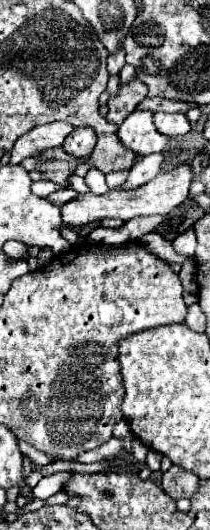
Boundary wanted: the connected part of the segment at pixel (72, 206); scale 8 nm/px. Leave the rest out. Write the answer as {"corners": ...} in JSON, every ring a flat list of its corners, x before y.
{"corners":[[181,165,181,167,175,167,173,171,159,173,155,179,151,179,149,183,145,183,137,189,129,189,129,191,117,189,117,191,109,191,105,195,85,193,85,195,79,195,77,199,73,199,61,207,63,225,65,227,83,227,87,223,95,223,95,221,101,221,105,217,119,217,123,221,129,221,129,219,139,217,139,215,157,215,157,213,167,215,179,203,185,201,189,185,191,185,191,167]]}

